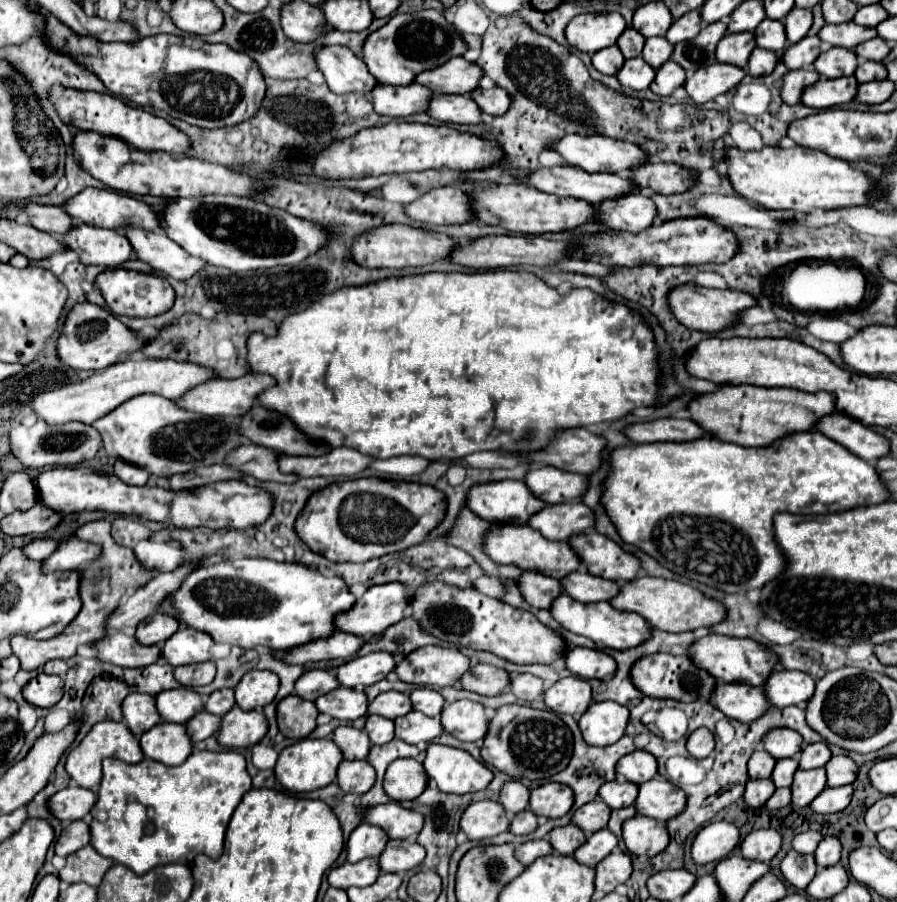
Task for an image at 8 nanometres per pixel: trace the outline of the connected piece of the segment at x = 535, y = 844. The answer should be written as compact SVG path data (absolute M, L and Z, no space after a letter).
M530 840L530 842L524 842L520 844L516 850L514 850L514 856L520 864L524 866L530 866L536 858L540 856L546 856L546 854L552 854L552 846L548 840Z

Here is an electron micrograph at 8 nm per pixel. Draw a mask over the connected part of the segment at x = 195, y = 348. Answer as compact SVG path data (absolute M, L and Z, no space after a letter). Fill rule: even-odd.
M218 312L214 318L202 318L198 314L184 314L176 324L168 324L160 328L148 342L142 346L142 354L146 358L168 358L174 362L192 362L204 368L210 368L218 374L218 378L240 378L248 372L246 364L246 338L252 332L264 332L264 334L276 334L276 324L270 318L258 316L258 314L232 314L232 312ZM226 340L232 342L232 356L220 358L216 354L216 346Z

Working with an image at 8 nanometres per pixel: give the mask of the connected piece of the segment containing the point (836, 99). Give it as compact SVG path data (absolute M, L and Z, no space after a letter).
M854 76L836 78L836 80L820 78L812 86L804 88L804 92L800 96L800 102L804 106L818 108L818 110L832 108L832 106L850 102L854 98L854 94L856 94L856 86L858 86L858 82L856 82Z

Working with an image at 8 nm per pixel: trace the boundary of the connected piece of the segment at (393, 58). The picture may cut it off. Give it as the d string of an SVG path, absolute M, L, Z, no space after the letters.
M418 10L412 14L396 14L388 24L372 32L362 46L362 60L366 62L370 74L380 84L406 86L422 70L440 66L452 56L462 56L468 50L458 30L436 10Z

